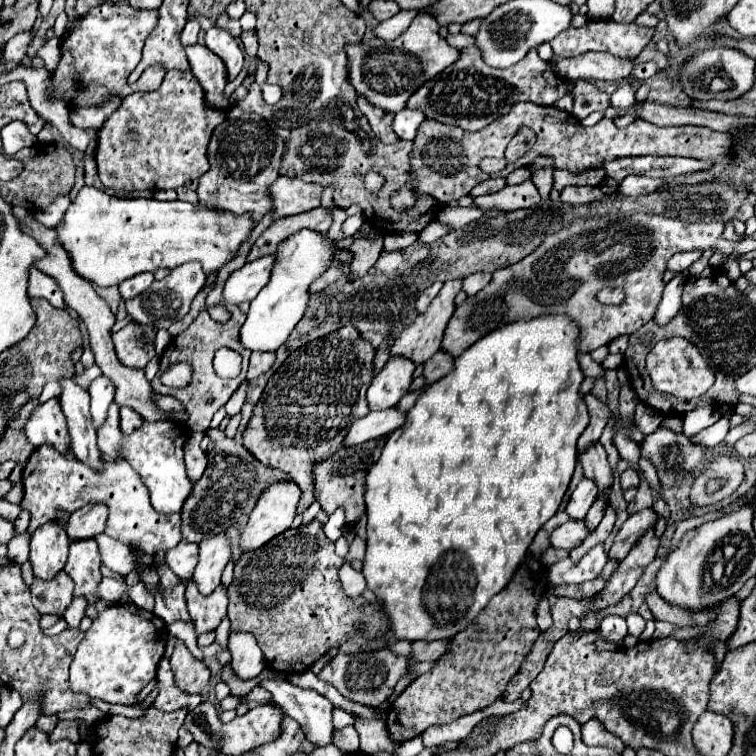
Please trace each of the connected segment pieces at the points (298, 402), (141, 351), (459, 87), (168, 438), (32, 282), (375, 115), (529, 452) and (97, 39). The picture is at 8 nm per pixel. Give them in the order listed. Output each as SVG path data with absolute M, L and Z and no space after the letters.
M345 325L343 329L337 329L293 351L285 359L285 363L273 373L253 411L253 417L243 435L243 445L249 449L249 453L255 459L259 459L269 467L281 469L283 473L291 475L297 481L297 485L303 491L303 499L299 503L297 513L305 511L315 501L313 465L317 461L327 461L329 457L333 457L333 453L345 449L341 445L341 437L345 437L345 429L349 429L353 421L365 417L365 413L369 411L365 391L375 371L373 359L375 359L375 349L371 349L371 343L365 341L353 325Z
M131 321L129 325L125 325L117 333L113 333L115 351L117 351L117 357L123 365L145 367L149 363L149 359L155 357L155 345L153 343L137 343L143 331L145 329L141 325Z
M465 47L461 59L439 73L435 79L421 85L407 101L409 109L423 111L429 119L435 119L445 125L455 125L467 131L483 129L485 125L493 123L497 117L503 117L509 113L509 109L519 101L531 101L535 105L553 105L559 97L563 97L567 91L573 91L574 106L572 115L581 120L593 111L603 111L605 107L605 95L597 91L597 87L591 81L567 81L551 69L549 61L545 63L537 49L529 49L527 57L521 59L517 65L511 65L509 69L493 69L481 61L481 51L473 47Z
M169 419L145 423L135 433L127 435L121 447L123 459L127 459L131 467L143 477L143 483L151 493L151 505L159 513L181 513L183 503L193 491L193 481L189 481L185 473L183 445L185 445L187 431L183 427L185 425L179 425Z
M37 267L29 271L29 297L43 297L57 309L65 305L59 285L49 275L41 273Z
M363 97L357 99L357 105L359 105L361 113L369 119L369 125L371 125L373 133L375 133L383 143L397 143L397 141L401 141L401 139L393 133L393 129L391 129L391 123L393 123L395 113L387 113L387 111L383 111L383 109L377 109L377 107L369 105Z
M537 317L537 319L531 319L531 321L517 321L513 325L505 325L485 337L481 337L481 341L477 341L477 345L471 345L461 357L455 359L455 369L445 375L443 379L435 381L421 397L419 401L415 403L415 407L409 411L407 415L407 421L403 427L399 427L393 435L389 435L385 447L383 447L383 453L379 457L379 461L369 469L367 473L367 491L365 491L365 507L367 507L367 551L365 551L365 559L363 559L363 575L367 579L367 589L371 593L375 593L377 601L381 603L381 611L385 613L385 617L389 619L391 623L391 633L397 637L397 639L405 639L405 641L437 641L437 639L449 639L453 635L457 635L459 631L465 631L475 619L477 615L485 609L485 605L491 601L493 595L497 595L501 589L505 589L505 585L511 581L513 573L517 571L517 567L521 565L521 561L525 559L525 553L535 537L535 533L557 513L561 501L563 501L563 495L569 487L569 481L571 481L571 475L575 471L575 465L577 465L577 439L579 435L583 433L583 429L587 427L587 421L589 421L589 413L587 413L587 407L581 399L581 393L579 393L579 385L583 381L583 373L579 369L579 363L577 363L577 347L575 347L575 337L577 337L577 325L573 325L573 321L567 321L567 317Z
M105 1L97 7L93 7L87 15L79 17L75 21L75 27L65 33L61 39L61 59L57 69L51 73L51 85L53 85L53 99L67 101L69 109L77 107L89 107L89 105L101 105L109 101L109 97L125 97L131 93L131 85L127 83L129 73L139 65L141 51L145 45L145 39L157 25L159 11L157 9L133 9L131 5L125 5L125 1Z

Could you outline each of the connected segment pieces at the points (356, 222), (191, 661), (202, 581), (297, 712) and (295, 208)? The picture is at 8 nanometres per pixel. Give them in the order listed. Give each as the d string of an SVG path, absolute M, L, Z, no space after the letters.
M353 215L353 217L347 217L347 219L345 219L345 223L341 225L343 235L345 235L345 237L355 235L355 233L359 231L359 227L363 225L363 221L365 221L365 217L363 217L363 215Z
M183 641L175 643L175 651L171 655L171 669L177 687L189 695L199 695L211 677L207 665L201 659L195 659Z
M217 533L217 537L207 537L199 543L199 563L195 567L193 579L203 595L209 595L221 583L221 573L229 559L231 541L227 533Z
M283 677L263 679L261 687L271 691L273 701L283 709L285 715L293 717L303 727L309 741L319 747L331 743L333 705L325 697L313 693L313 689L301 689Z
M279 177L271 187L271 197L275 201L273 219L285 217L285 215L297 215L319 207L321 191L323 191L321 185L297 181L297 177Z

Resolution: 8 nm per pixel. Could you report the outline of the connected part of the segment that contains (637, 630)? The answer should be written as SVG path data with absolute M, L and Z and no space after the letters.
M631 613L631 615L627 615L627 625L629 625L629 633L639 637L643 633L643 629L645 629L645 619L641 615L637 615L637 613Z

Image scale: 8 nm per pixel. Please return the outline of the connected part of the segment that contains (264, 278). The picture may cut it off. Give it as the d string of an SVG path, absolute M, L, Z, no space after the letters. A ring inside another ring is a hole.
M273 255L259 257L251 263L245 263L241 269L233 271L223 287L223 305L239 305L243 301L253 301L255 295L267 285L271 267L273 267Z

